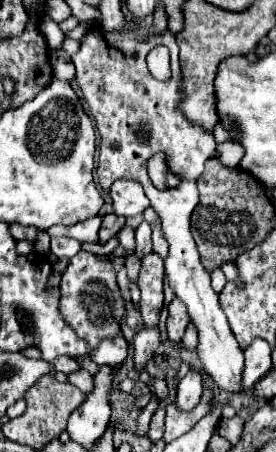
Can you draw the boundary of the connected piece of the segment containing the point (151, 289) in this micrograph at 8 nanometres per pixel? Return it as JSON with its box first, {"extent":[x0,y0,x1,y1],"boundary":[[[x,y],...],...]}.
{"extent":[138,253,166,329],"boundary":[[[150,253],[142,259],[138,285],[142,291],[140,313],[144,317],[144,325],[152,329],[152,325],[160,327],[160,313],[166,307],[164,303],[164,261],[158,253]]]}

